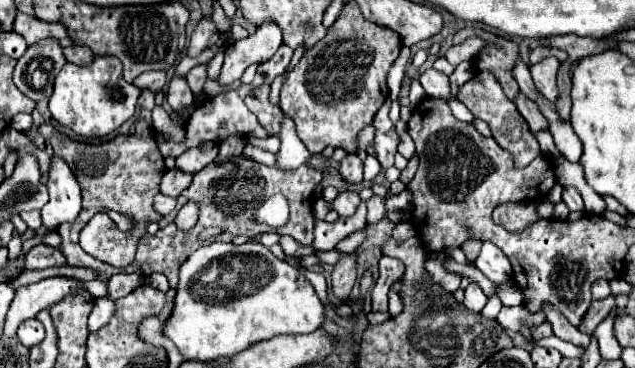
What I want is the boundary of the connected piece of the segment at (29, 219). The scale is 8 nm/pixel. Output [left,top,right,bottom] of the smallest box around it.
[19,210,42,230]

